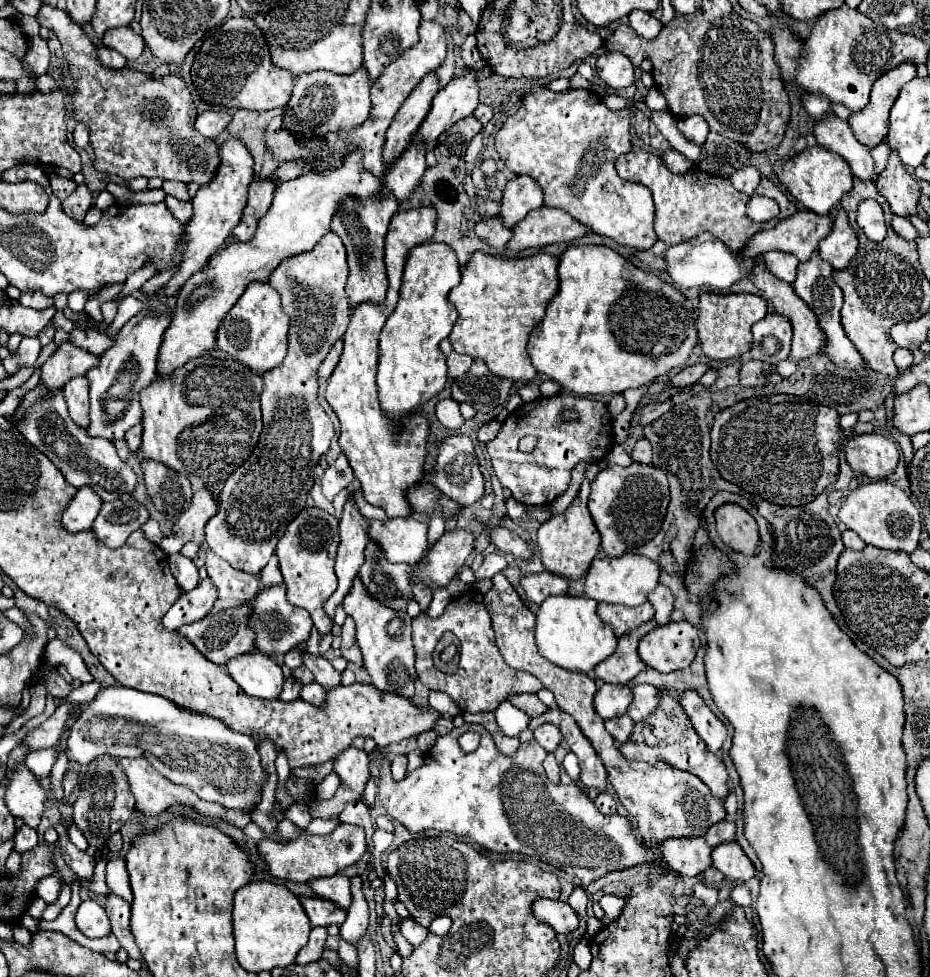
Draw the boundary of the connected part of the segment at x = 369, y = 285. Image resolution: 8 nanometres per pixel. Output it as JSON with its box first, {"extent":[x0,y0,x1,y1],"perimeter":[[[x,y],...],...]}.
{"extent":[332,191,398,307],"perimeter":[[[378,191],[374,197],[368,197],[362,201],[362,197],[350,197],[350,201],[342,203],[342,209],[334,213],[332,231],[342,237],[344,247],[348,251],[348,283],[346,283],[346,295],[350,299],[350,305],[356,307],[364,301],[382,303],[386,297],[386,267],[384,267],[384,237],[388,233],[388,223],[392,215],[398,211],[398,201],[394,201],[392,193],[386,193],[382,197],[382,191]]]}

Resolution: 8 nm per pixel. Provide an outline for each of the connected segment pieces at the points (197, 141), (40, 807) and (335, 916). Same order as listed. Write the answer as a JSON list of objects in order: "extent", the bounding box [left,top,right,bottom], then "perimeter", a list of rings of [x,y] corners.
[{"extent":[38,5,218,187],"perimeter":[[[44,5],[38,13],[38,23],[46,29],[50,29],[64,51],[64,57],[70,67],[70,75],[74,79],[74,91],[72,91],[72,107],[74,107],[74,119],[78,123],[84,123],[90,131],[90,145],[94,151],[94,167],[100,173],[116,175],[124,181],[130,181],[132,177],[160,177],[170,181],[182,181],[182,183],[198,183],[200,187],[206,187],[208,181],[212,181],[212,173],[218,171],[218,145],[212,139],[202,137],[194,129],[194,121],[198,117],[196,105],[192,101],[192,95],[178,75],[168,77],[150,77],[134,69],[106,69],[96,55],[96,47],[92,39],[68,17],[66,11],[58,7]]]},{"extent":[6,763,48,829],"perimeter":[[[24,763],[14,765],[14,773],[6,783],[6,807],[10,813],[36,829],[44,813],[46,799],[48,791],[40,785],[36,775]]]},{"extent":[300,897,346,927],"perimeter":[[[300,897],[300,903],[306,909],[312,927],[342,925],[346,919],[346,911],[336,907],[332,901],[326,901],[320,897]]]}]

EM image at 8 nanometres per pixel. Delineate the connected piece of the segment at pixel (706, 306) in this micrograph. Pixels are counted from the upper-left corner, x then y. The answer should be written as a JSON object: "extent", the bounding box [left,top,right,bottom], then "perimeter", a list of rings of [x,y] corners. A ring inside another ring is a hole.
{"extent":[698,291,766,359],"perimeter":[[[700,291],[698,303],[698,339],[702,345],[702,353],[708,359],[730,359],[742,357],[752,347],[752,331],[750,327],[766,315],[766,301],[760,295],[752,293],[712,293]]]}

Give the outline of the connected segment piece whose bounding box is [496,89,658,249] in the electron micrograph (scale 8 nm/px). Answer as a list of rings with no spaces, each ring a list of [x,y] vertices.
[[[550,89],[530,91],[524,97],[522,107],[510,115],[496,133],[496,151],[504,165],[516,175],[532,177],[544,193],[544,207],[564,209],[572,219],[586,225],[592,233],[610,237],[624,247],[650,249],[658,237],[654,233],[654,205],[652,193],[638,185],[618,177],[614,163],[632,149],[630,143],[630,109],[612,111],[598,95],[588,89],[568,89],[564,93],[552,93]]]

